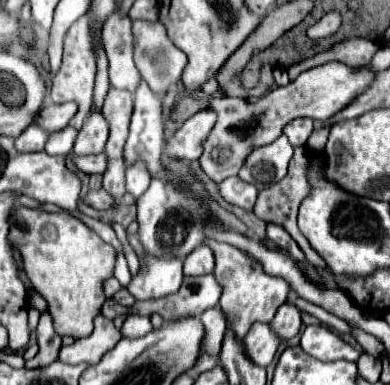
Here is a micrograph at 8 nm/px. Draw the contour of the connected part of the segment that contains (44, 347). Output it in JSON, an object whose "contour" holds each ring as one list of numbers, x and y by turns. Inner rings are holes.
{"contour":[[45,309,41,313,37,325,36,339,39,346,39,353,25,361,27,369,37,369,37,367,45,367,47,363,52,363,58,358,61,349,61,335,55,331,55,323,53,323,53,315,49,309]]}

